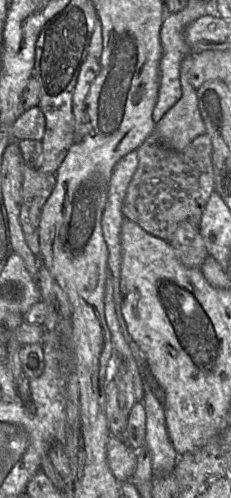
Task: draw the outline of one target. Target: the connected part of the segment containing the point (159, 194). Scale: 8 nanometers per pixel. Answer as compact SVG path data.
M204 133L196 137L182 151L173 150L161 143L156 136L151 135L137 149L138 166L128 185L122 204L125 218L138 224L148 234L168 241L181 223L190 223L199 227L204 208L215 190L212 165L212 143Z

